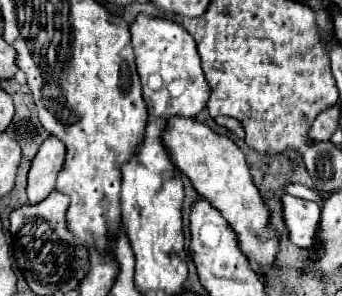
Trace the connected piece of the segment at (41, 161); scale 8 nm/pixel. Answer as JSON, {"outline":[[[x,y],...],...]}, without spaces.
{"outline":[[[49,136],[33,158],[27,180],[27,204],[39,204],[55,186],[55,178],[65,160],[65,146],[55,136]]]}

